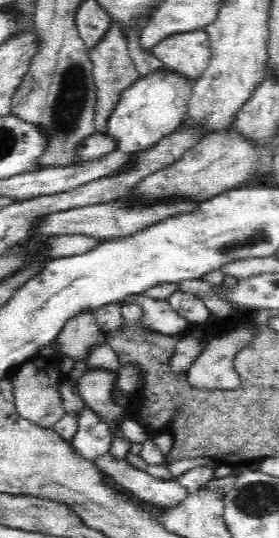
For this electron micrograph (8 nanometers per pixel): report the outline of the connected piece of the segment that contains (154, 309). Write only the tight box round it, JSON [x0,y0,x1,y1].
[127,293,191,335]

